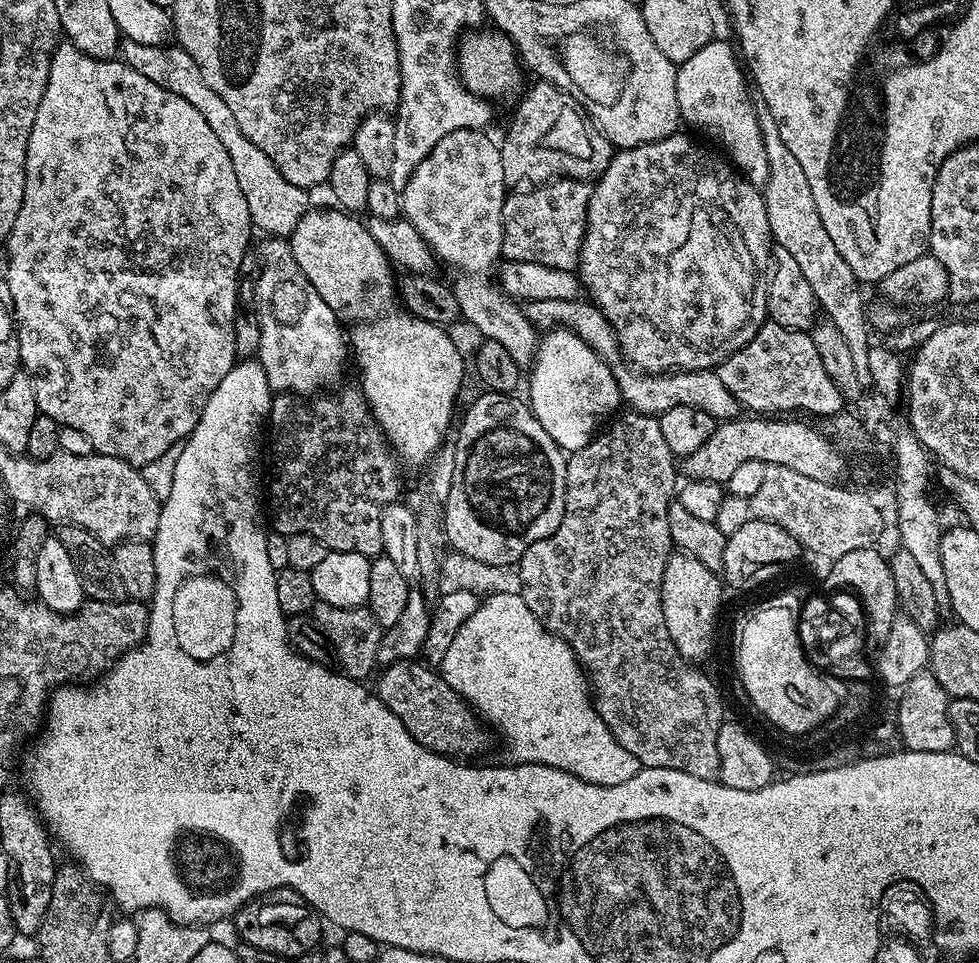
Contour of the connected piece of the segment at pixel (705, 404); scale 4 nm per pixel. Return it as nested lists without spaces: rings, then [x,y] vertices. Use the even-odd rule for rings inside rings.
[[[619,363],[612,364],[612,373],[616,375],[623,403],[628,404],[629,409],[659,417],[666,410],[674,410],[674,406],[698,406],[698,410],[706,410],[706,414],[710,414],[717,422],[735,420],[741,415],[740,403],[734,398],[734,394],[730,394],[730,390],[726,390],[726,386],[722,386],[719,371],[673,370],[663,374],[645,374],[643,371],[633,370],[627,363]]]

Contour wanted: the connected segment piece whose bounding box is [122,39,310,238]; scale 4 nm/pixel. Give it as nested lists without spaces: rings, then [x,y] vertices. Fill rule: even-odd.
[[[125,39],[122,44],[122,59],[138,74],[146,74],[150,82],[170,90],[170,94],[178,94],[178,98],[186,98],[202,118],[210,125],[210,130],[218,134],[218,142],[226,146],[226,154],[230,154],[230,166],[234,166],[234,174],[238,178],[238,187],[242,189],[242,198],[246,198],[246,210],[250,210],[253,229],[269,232],[272,238],[291,237],[294,226],[303,218],[310,207],[309,193],[303,188],[294,186],[294,182],[286,182],[274,166],[274,162],[242,130],[238,130],[238,122],[234,122],[234,114],[226,107],[226,102],[202,78],[194,58],[186,54],[179,46],[142,45],[139,42]]]

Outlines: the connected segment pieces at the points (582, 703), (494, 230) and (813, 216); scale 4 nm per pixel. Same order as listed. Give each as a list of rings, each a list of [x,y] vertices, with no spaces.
[[[519,591],[496,592],[493,596],[488,597],[485,595],[481,599],[480,605],[474,610],[474,614],[470,614],[470,618],[466,618],[466,622],[462,622],[458,634],[454,634],[454,642],[450,642],[450,650],[446,650],[446,658],[438,666],[438,671],[447,684],[460,696],[461,700],[472,705],[473,709],[493,729],[496,727],[500,731],[500,736],[504,739],[504,744],[508,747],[509,754],[513,756],[511,759],[515,763],[550,766],[554,770],[562,770],[566,774],[577,776],[579,780],[585,780],[591,784],[601,784],[602,786],[618,786],[618,782],[626,782],[626,778],[634,778],[634,774],[640,772],[642,765],[638,762],[638,758],[634,758],[634,754],[630,754],[630,750],[618,746],[614,734],[610,734],[606,722],[602,722],[602,718],[597,714],[587,675],[581,668],[579,660],[576,659],[574,650],[565,640],[544,629],[542,622],[538,622],[538,618],[534,618],[534,614],[526,606],[526,602]]]
[[[463,128],[454,130],[454,134],[446,134],[422,162],[414,170],[414,174],[404,183],[400,193],[400,206],[403,219],[408,220],[422,234],[422,238],[436,255],[437,261],[453,264],[464,273],[451,285],[450,291],[457,296],[460,315],[468,319],[484,340],[502,342],[506,346],[506,354],[514,360],[521,370],[531,365],[538,344],[538,330],[524,317],[521,307],[511,296],[505,294],[499,283],[488,281],[488,275],[493,275],[498,261],[501,259],[502,246],[502,206],[506,195],[506,185],[502,174],[502,158],[500,145],[488,137],[487,131],[479,128]]]
[[[763,106],[757,107],[756,117],[762,130],[762,143],[766,146],[766,163],[770,166],[768,182],[762,191],[766,218],[770,222],[775,247],[786,250],[794,257],[794,262],[798,262],[806,282],[810,282],[810,290],[819,309],[823,313],[827,312],[827,319],[838,328],[848,343],[858,382],[862,386],[871,385],[869,350],[872,345],[872,332],[868,323],[866,302],[860,294],[862,282],[854,274],[854,270],[846,266],[846,258],[838,254],[830,234],[826,234],[826,226],[822,226],[822,218],[818,218],[818,206],[814,206],[810,182],[806,179],[798,158],[794,158],[794,153],[786,147],[786,142],[782,142],[782,134],[778,134],[778,122],[774,122],[770,110]]]

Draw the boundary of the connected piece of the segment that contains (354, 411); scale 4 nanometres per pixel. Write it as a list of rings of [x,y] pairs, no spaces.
[[[341,387],[337,396],[328,396],[332,394],[320,394],[315,398],[309,399],[307,402],[301,403],[295,395],[280,394],[273,399],[272,408],[268,412],[266,421],[266,440],[272,443],[272,477],[268,480],[268,500],[266,496],[266,508],[272,511],[271,531],[278,532],[286,537],[294,534],[314,534],[314,538],[318,538],[318,542],[322,542],[328,547],[330,552],[353,552],[354,554],[362,554],[369,558],[375,558],[384,550],[382,542],[382,526],[380,525],[380,512],[388,504],[397,503],[401,499],[400,496],[400,471],[401,465],[396,459],[396,453],[391,451],[385,441],[384,434],[380,427],[376,425],[372,419],[372,411],[369,410],[367,402],[364,400],[364,394],[359,387],[352,388]]]

